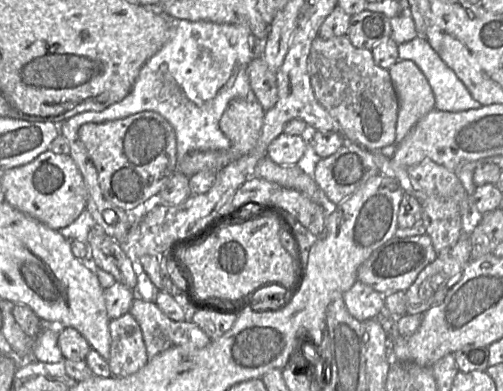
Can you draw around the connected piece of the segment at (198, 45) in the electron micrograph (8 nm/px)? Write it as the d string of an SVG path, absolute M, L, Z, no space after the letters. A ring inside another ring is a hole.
M172 21L172 35L168 41L141 67L137 79L121 101L102 111L86 111L68 119L68 124L79 129L85 123L102 123L125 118L142 112L154 111L163 116L174 128L177 160L192 151L228 150L229 139L219 128L219 120L232 100L252 95L247 67L254 57L254 40L244 25L216 24L206 21Z

